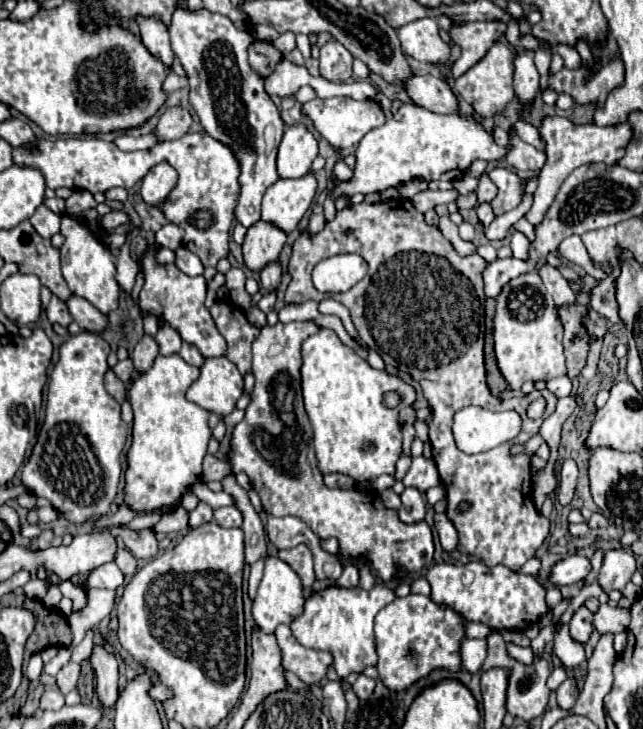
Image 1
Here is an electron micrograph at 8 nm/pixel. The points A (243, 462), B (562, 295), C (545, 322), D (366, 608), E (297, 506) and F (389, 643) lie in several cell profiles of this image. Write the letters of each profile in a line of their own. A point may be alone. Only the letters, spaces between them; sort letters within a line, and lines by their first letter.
A E
B
C
D
F

